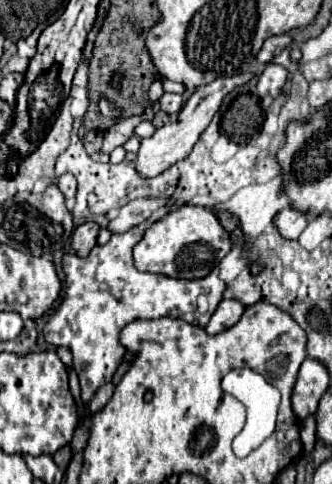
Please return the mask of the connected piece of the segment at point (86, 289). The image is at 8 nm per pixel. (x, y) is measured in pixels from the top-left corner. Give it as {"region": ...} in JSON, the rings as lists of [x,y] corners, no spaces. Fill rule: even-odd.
{"region":[[[131,228],[123,234],[113,234],[111,240],[103,246],[93,246],[93,250],[89,252],[89,256],[79,258],[73,252],[67,252],[63,256],[63,272],[65,272],[65,280],[69,280],[71,284],[67,284],[67,294],[61,302],[61,306],[55,310],[55,314],[49,318],[49,322],[43,328],[43,336],[49,344],[53,344],[55,348],[63,346],[69,348],[73,354],[73,368],[79,376],[79,384],[81,384],[81,398],[85,404],[85,424],[79,426],[75,430],[75,436],[71,440],[71,448],[73,452],[83,450],[85,442],[87,442],[87,434],[89,434],[89,410],[87,410],[87,402],[93,396],[93,392],[103,384],[109,382],[117,370],[117,366],[123,362],[123,354],[125,348],[119,344],[119,332],[125,324],[129,324],[131,320],[137,318],[183,318],[189,324],[197,324],[197,326],[205,326],[211,318],[211,314],[215,312],[217,304],[223,300],[223,292],[225,292],[225,282],[219,278],[219,268],[215,268],[207,278],[201,280],[173,280],[167,276],[159,276],[159,274],[149,274],[149,272],[139,272],[133,266],[133,246],[141,240],[141,232],[139,228]],[[205,294],[209,298],[209,312],[207,314],[199,314],[197,312],[197,296]]]}

